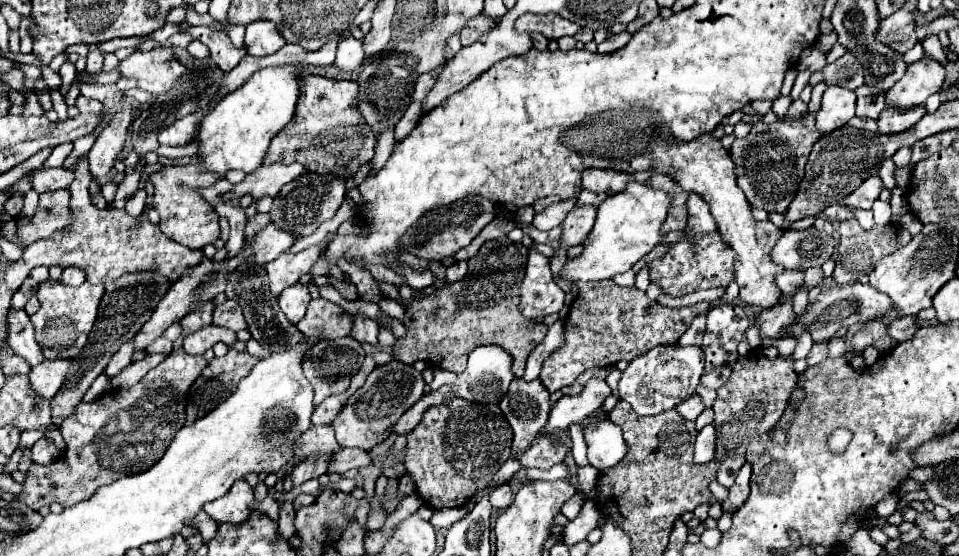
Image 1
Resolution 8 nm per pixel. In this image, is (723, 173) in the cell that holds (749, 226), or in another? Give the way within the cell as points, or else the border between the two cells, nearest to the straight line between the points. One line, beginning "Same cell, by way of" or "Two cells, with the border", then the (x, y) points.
Same cell, by way of (734, 200)

